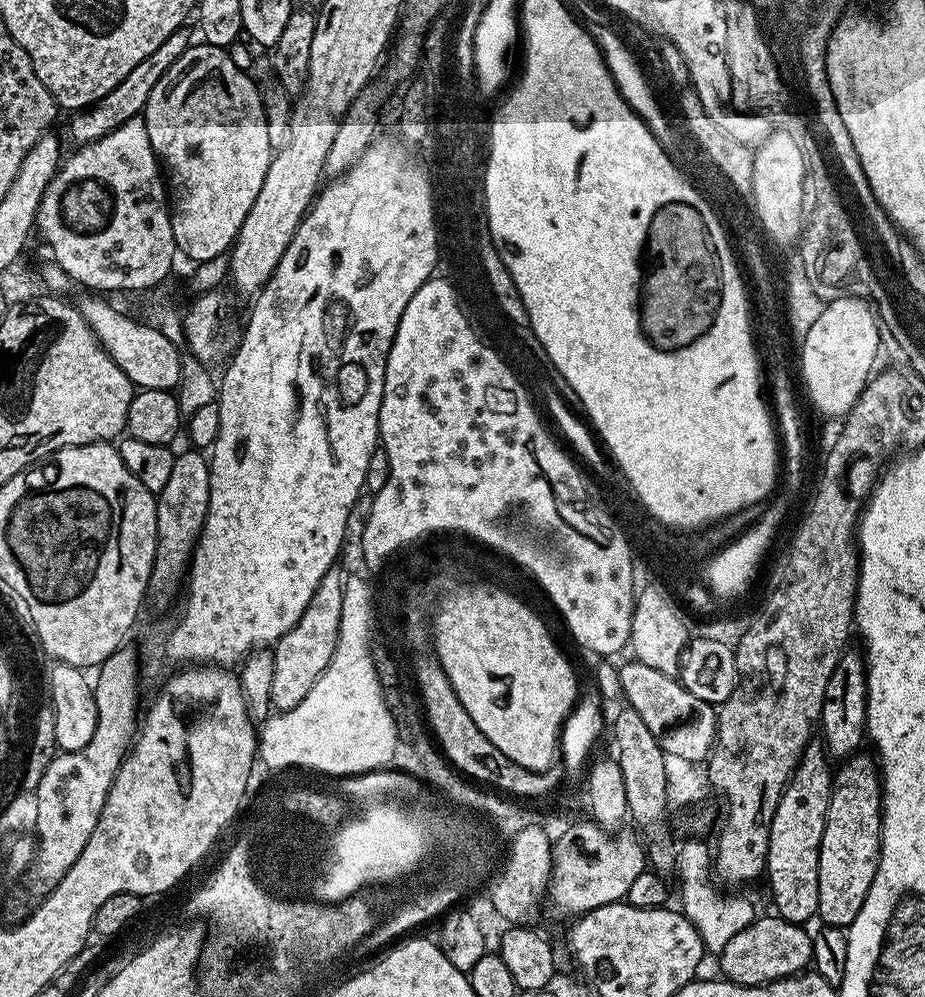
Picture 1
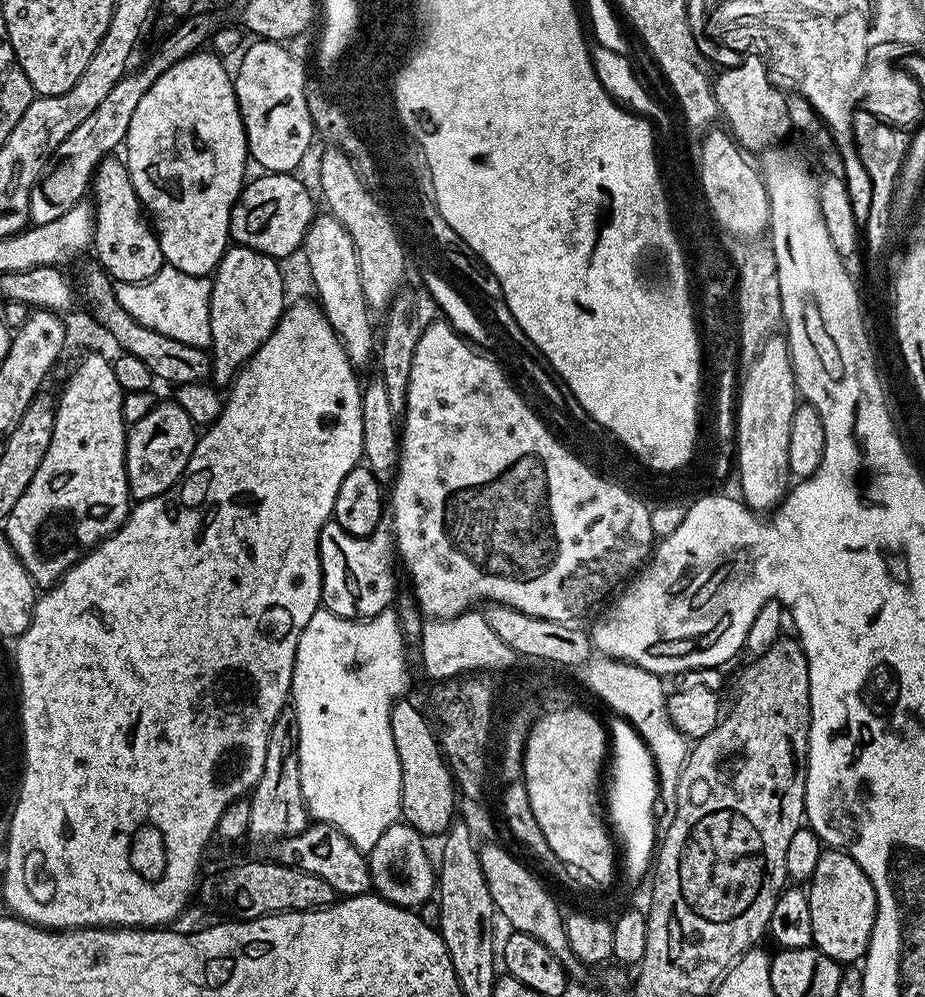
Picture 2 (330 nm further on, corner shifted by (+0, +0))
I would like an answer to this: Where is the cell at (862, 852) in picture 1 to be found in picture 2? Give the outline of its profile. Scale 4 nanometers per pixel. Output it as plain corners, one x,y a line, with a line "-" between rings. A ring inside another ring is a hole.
824,850
807,885
810,923
814,926
813,945
830,959
848,966
863,961
868,952
876,917
876,891
862,866
843,850

